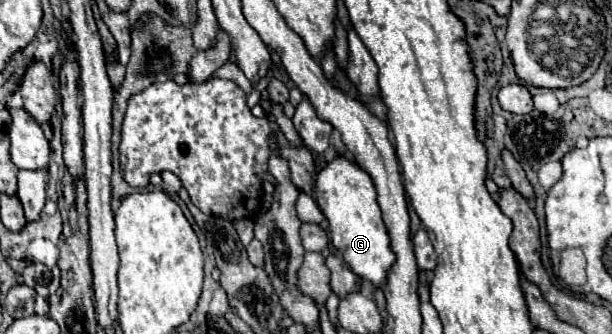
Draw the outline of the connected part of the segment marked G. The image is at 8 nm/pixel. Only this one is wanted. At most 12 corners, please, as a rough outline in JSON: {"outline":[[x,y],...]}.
{"outline":[[345,155],[313,191],[331,243],[381,287],[395,261],[371,175]]}

